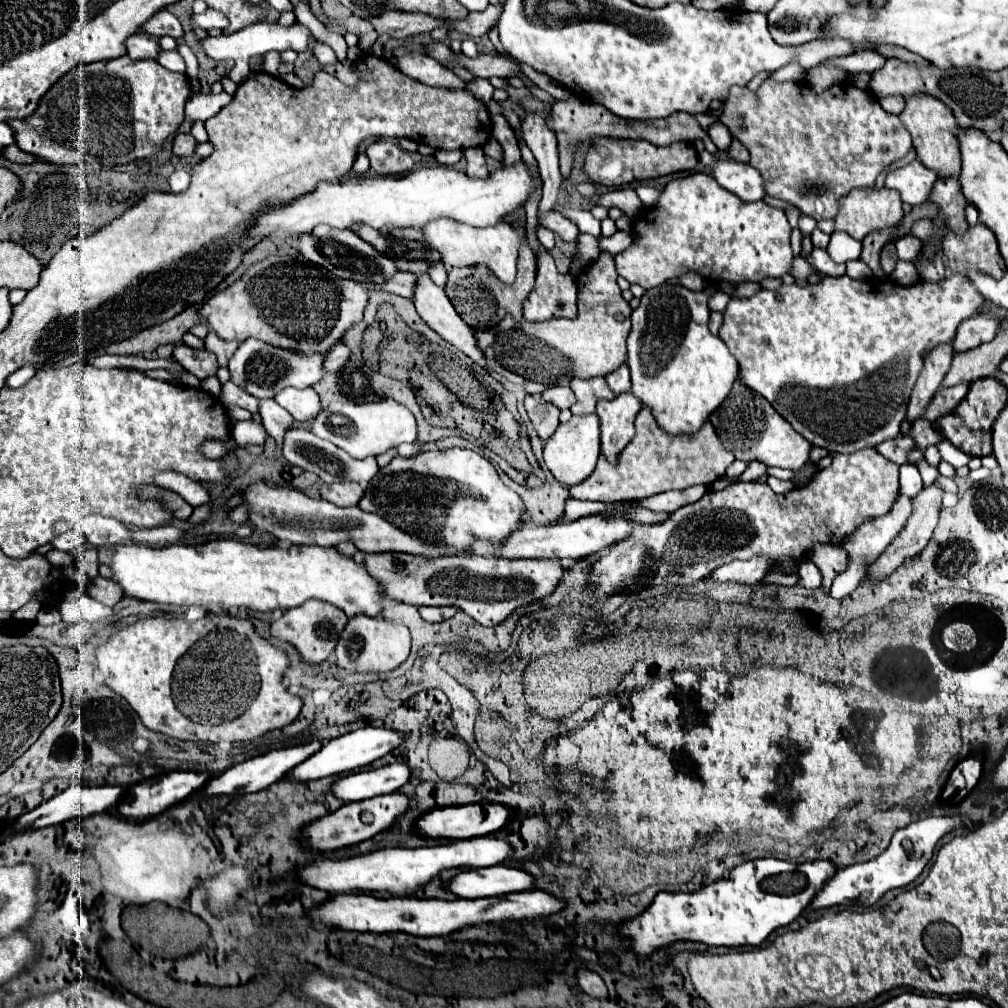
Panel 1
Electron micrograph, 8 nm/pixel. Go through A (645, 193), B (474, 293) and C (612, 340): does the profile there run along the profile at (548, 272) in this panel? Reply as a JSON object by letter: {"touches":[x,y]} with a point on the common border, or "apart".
{"A":"apart","B":{"touches":[532,288]},"C":{"touches":[560,317]}}

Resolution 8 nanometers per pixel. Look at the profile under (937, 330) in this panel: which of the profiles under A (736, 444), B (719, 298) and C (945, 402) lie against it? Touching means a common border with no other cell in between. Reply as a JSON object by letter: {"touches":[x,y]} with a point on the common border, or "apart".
{"A":{"touches":[777,411]},"B":{"touches":[727,304]},"C":"apart"}

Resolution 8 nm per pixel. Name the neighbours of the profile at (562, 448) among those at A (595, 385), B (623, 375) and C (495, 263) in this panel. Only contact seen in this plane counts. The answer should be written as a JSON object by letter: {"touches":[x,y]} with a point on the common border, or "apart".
{"A":{"touches":[584,414]},"B":"apart","C":"apart"}

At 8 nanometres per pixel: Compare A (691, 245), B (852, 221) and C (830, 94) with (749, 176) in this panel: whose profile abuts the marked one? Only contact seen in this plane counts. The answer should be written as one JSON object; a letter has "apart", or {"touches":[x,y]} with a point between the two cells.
{"A":{"touches":[731,191]},"B":"apart","C":{"touches":[760,175]}}

